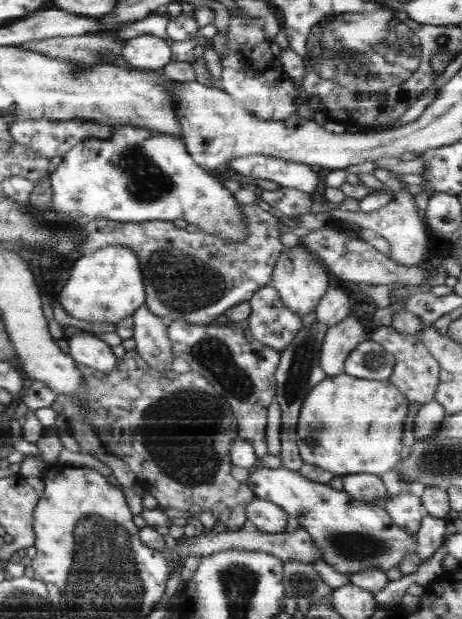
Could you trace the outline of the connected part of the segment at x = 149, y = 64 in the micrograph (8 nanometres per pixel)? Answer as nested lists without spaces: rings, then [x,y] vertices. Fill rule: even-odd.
[[[147,34],[125,41],[121,57],[135,68],[158,70],[173,60],[173,49],[162,37]]]

